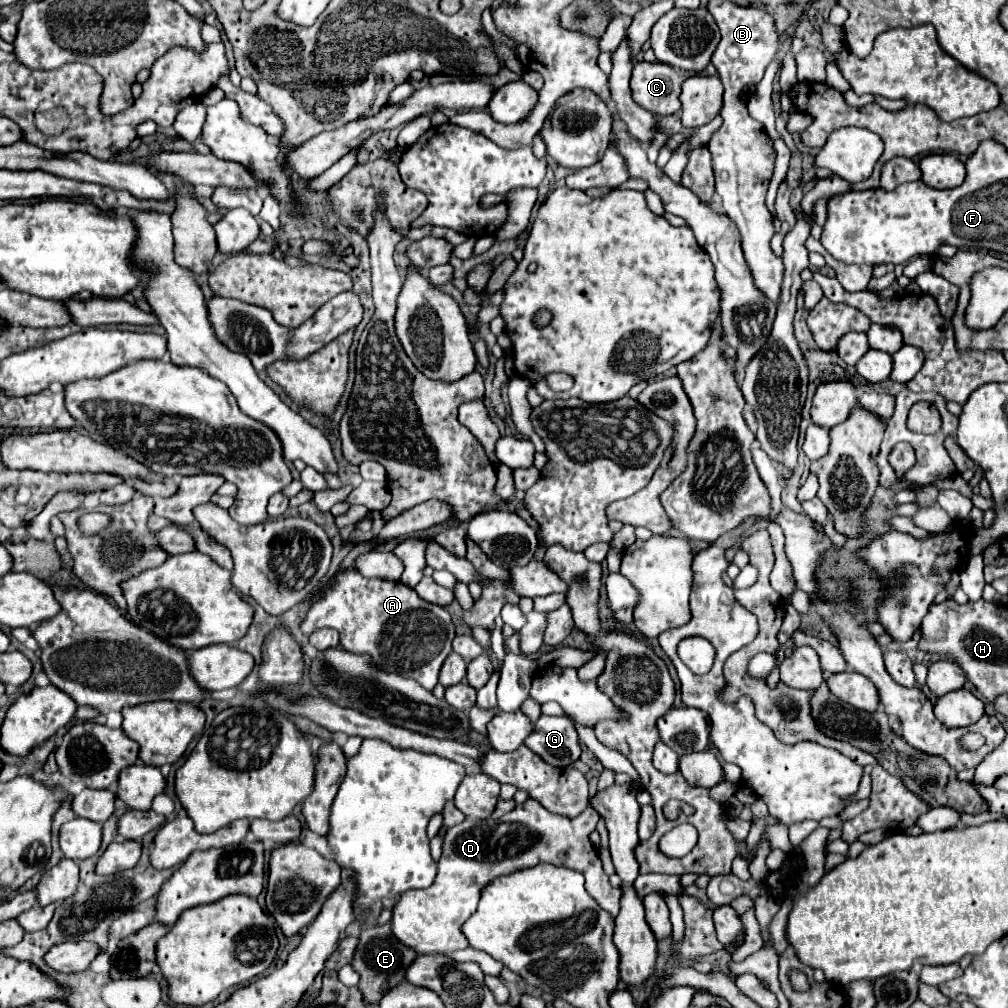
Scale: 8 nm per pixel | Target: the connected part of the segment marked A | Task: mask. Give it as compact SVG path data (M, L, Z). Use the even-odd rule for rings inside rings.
M340 570L332 578L332 588L312 602L300 628L304 636L320 628L336 628L344 650L368 654L378 670L410 676L426 690L438 684L438 672L454 640L454 624L446 608L422 600L402 582L364 578L356 570Z

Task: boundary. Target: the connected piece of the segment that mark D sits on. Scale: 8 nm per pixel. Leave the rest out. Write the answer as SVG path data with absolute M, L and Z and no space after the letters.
M528 798L526 802L516 804L516 808L512 812L508 812L506 816L502 816L498 820L494 820L494 818L468 820L466 818L464 822L448 828L446 836L444 836L442 856L438 860L438 874L436 874L434 884L430 888L408 890L400 896L400 900L392 908L392 934L404 946L416 950L418 954L448 954L454 950L462 950L468 946L468 942L464 940L464 934L460 932L460 928L472 916L472 912L476 912L476 906L480 900L480 888L484 888L484 884L488 884L496 876L510 874L520 868L530 868L540 862L550 862L556 866L566 866L566 868L582 872L586 876L586 890L590 892L590 896L600 904L600 908L604 908L606 912L616 916L620 910L622 892L620 892L620 888L614 888L608 882L608 876L602 870L598 852L590 844L590 834L596 830L598 818L600 816L592 808L592 804L588 804L586 810L582 814L578 814L576 818L568 818L568 816L548 812L546 808L542 808L542 804L538 800Z

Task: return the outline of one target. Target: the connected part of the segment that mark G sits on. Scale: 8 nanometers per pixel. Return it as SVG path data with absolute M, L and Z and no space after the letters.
M540 716L524 744L544 762L566 768L580 758L580 740L574 724L566 716Z

